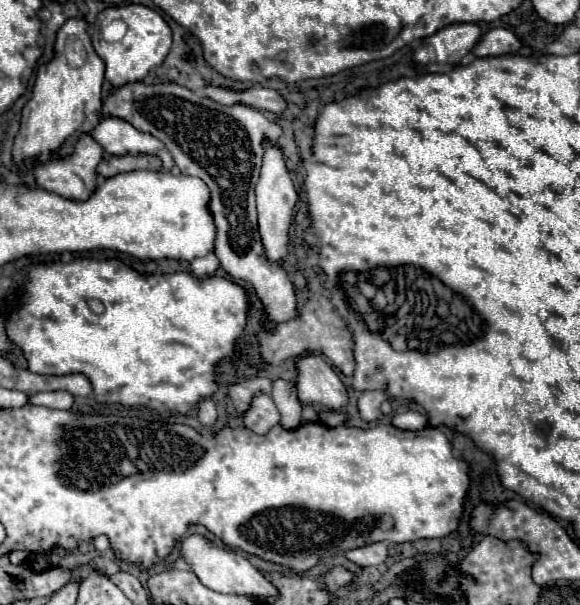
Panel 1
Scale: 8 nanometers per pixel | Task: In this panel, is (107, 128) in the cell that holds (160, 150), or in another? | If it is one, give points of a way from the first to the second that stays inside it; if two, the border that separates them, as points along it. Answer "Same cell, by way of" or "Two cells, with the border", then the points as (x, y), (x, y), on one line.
Same cell, by way of (125, 128)

